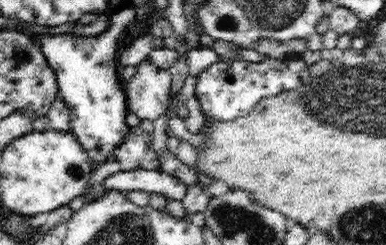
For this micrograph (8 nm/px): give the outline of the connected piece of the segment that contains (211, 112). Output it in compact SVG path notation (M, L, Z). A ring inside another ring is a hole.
M267 58L260 62L241 60L220 60L203 69L197 76L194 94L199 98L205 117L224 122L247 115L260 98L275 96L283 90L295 90L303 84L311 83L309 65L302 58Z

